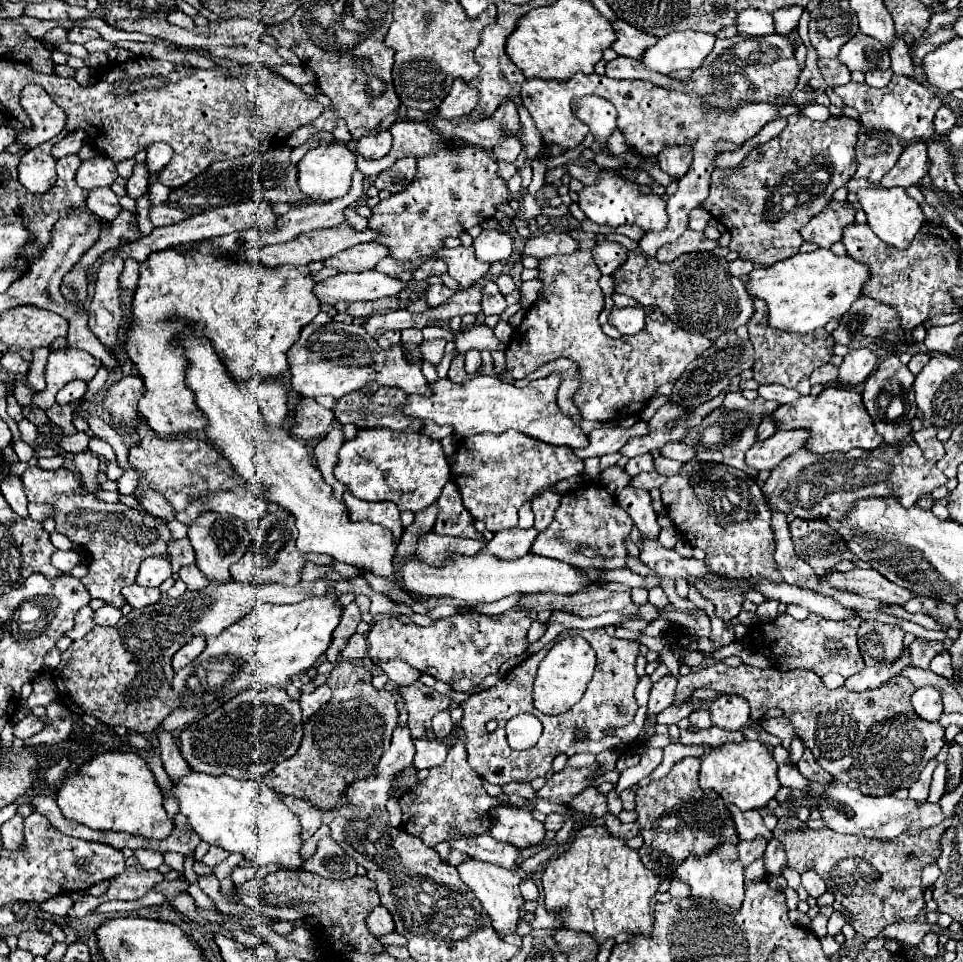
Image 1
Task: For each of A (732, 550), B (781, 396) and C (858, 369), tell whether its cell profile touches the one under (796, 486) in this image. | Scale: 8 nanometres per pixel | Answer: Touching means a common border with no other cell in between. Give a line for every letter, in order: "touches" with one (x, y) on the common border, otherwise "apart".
A: touches (764, 498)
B: apart
C: apart

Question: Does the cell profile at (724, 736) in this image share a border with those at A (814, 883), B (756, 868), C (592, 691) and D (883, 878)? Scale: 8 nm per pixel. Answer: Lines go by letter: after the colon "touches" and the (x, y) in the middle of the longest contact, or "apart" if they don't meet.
A: apart
B: apart
C: apart
D: apart

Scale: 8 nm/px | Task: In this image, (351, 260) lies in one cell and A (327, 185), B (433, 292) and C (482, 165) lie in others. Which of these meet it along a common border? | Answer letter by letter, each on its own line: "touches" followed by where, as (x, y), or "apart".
A: apart
B: apart
C: touches (385, 244)

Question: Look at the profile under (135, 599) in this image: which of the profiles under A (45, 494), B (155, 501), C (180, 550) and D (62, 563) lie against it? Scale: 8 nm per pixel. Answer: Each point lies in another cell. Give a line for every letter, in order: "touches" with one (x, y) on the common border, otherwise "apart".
A: touches (122, 588)
B: apart
C: apart
D: apart

